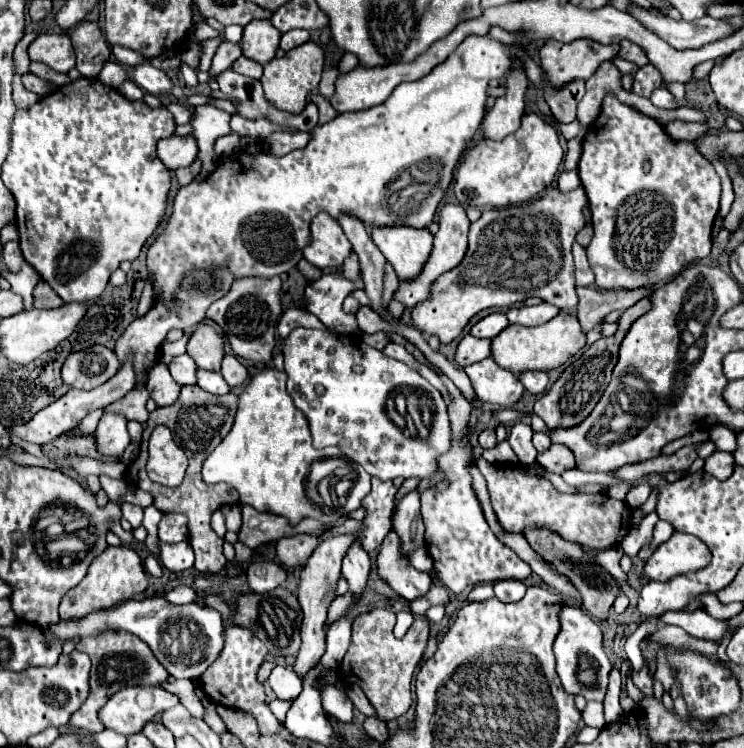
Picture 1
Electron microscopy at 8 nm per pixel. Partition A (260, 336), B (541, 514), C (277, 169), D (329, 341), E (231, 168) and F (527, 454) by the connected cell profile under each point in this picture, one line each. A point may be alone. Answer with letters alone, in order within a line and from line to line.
A
B
C E
D
F

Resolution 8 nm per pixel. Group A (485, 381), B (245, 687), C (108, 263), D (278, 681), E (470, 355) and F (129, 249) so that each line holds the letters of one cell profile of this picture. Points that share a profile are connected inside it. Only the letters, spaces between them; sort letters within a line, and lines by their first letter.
A
B
C F
D
E

